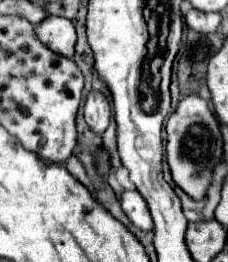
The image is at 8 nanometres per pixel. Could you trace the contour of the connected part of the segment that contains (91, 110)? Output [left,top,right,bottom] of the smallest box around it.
[84,91,112,133]

